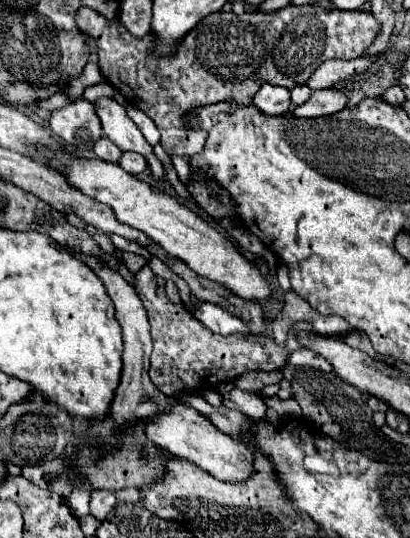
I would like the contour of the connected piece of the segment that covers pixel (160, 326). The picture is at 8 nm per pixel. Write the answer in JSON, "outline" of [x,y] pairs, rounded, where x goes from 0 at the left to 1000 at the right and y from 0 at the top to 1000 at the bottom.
{"outline":[[[354,493],[344,504],[324,507],[320,533],[334,541],[349,571],[359,578],[359,593],[368,604],[373,656],[368,656],[368,686],[363,701],[388,727],[402,734],[422,734],[427,727],[480,727],[500,730],[544,708],[573,708],[573,701],[602,690],[671,690],[695,678],[705,652],[695,641],[676,641],[666,630],[641,626],[539,626],[510,619],[490,597],[471,589],[471,582],[451,567],[427,567],[407,556],[402,537],[388,533],[373,504]]]}

